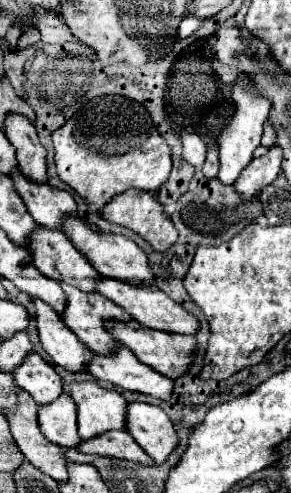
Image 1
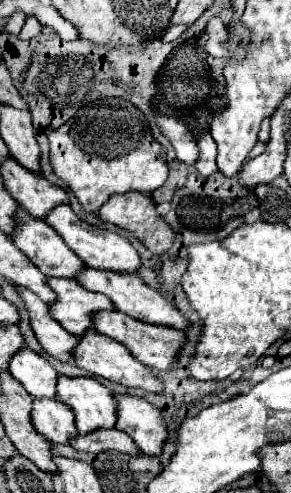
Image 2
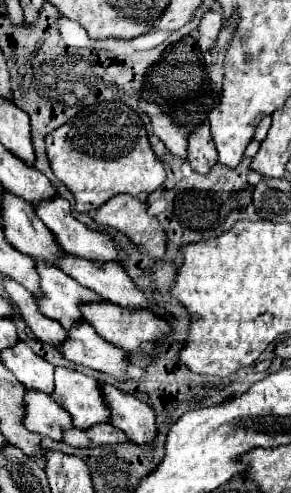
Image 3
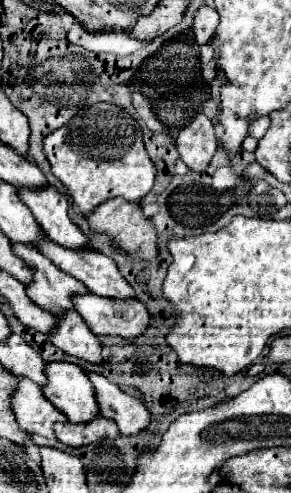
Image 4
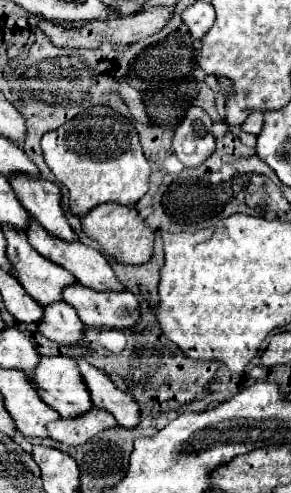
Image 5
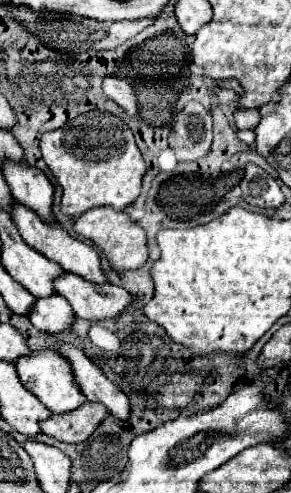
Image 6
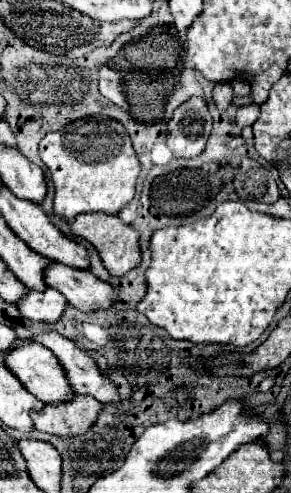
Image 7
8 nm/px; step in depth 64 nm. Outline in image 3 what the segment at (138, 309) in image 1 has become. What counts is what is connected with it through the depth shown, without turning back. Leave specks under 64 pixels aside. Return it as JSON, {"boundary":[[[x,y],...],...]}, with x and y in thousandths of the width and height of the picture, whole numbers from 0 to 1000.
{"boundary":[[[234,511],[206,515],[192,535],[282,580],[357,600],[357,609],[426,625],[522,625],[522,613],[460,580],[412,535],[323,535],[323,527],[289,527]]]}

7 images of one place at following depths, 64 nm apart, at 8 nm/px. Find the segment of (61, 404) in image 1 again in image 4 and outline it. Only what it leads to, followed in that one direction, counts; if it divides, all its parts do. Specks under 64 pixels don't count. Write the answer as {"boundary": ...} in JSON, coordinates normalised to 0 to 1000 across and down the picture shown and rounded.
{"boundary":[[[41,759],[41,767],[55,771],[55,791],[34,803],[34,824],[41,824],[41,836],[48,836],[69,868],[89,880],[131,880],[131,884],[151,884],[151,888],[186,888],[179,860],[186,856],[227,856],[227,844],[151,807],[151,799],[144,799],[131,779],[110,779],[110,771],[96,771],[89,763]]]}

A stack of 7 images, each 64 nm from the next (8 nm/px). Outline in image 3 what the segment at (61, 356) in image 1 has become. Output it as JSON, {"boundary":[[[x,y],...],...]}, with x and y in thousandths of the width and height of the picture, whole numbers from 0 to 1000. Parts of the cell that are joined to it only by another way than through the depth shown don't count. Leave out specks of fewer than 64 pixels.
{"boundary":[[[14,560],[7,580],[14,580],[21,596],[34,600],[34,609],[55,617],[55,625],[69,629],[76,649],[103,661],[103,669],[124,677],[131,690],[172,694],[186,702],[199,702],[206,694],[227,690],[227,669],[206,665],[206,657],[192,657],[192,649],[151,641],[131,629],[124,613],[117,613],[117,600],[76,576],[62,576],[55,568]]]}

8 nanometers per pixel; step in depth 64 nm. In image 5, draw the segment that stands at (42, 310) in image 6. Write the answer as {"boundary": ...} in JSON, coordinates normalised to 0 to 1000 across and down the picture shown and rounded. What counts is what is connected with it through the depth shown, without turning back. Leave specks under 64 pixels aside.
{"boundary":[[[220,609],[192,617],[158,617],[144,649],[124,661],[158,686],[199,698],[227,698],[227,702],[282,698],[289,657],[275,653],[261,629]]]}

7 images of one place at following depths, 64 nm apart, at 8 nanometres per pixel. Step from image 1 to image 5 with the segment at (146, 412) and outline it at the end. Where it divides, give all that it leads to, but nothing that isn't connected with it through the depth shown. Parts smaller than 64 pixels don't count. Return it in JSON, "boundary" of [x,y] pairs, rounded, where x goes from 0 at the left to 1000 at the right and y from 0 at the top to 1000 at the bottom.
{"boundary":[[[268,722],[261,734],[268,734],[275,759],[289,767],[289,779],[309,795],[316,819],[371,832],[412,864],[426,864],[426,868],[467,864],[474,848],[481,848],[481,832],[474,832],[474,819],[460,815],[460,807],[447,799],[419,795],[412,787],[399,787],[392,775],[351,751],[302,738],[302,730],[289,722]]]}

